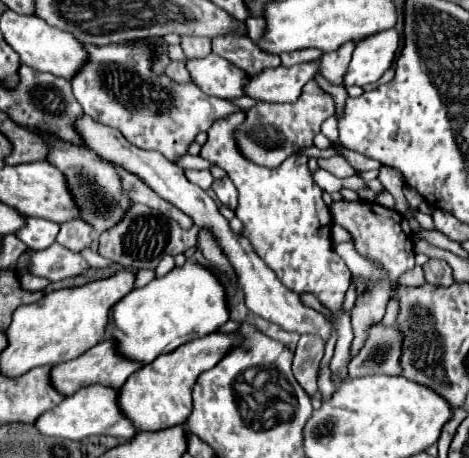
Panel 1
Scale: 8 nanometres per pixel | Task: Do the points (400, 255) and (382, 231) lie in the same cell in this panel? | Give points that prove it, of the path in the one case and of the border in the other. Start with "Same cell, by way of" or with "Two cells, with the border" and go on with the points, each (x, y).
Same cell, by way of (397, 258)

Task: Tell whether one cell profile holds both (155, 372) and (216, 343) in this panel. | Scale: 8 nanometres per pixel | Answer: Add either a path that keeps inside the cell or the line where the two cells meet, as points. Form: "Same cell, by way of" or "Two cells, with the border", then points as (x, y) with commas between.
Same cell, by way of (162, 378), (186, 354)

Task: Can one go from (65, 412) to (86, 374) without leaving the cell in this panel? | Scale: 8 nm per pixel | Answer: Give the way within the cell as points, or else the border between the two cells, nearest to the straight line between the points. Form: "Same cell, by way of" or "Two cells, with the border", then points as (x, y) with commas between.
Two cells, with the border (64, 397), (73, 396), (75, 392), (78, 392), (78, 389), (93, 384), (102, 384), (105, 385), (107, 388), (118, 389)

